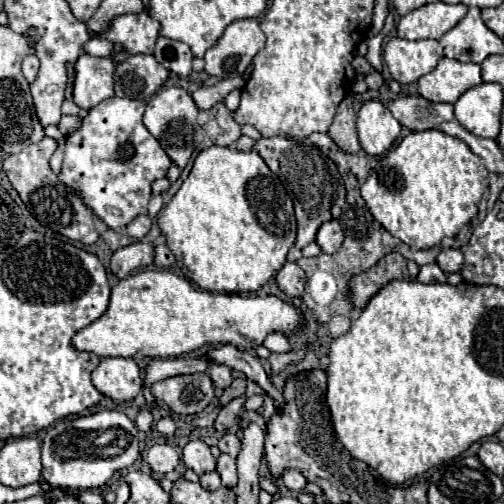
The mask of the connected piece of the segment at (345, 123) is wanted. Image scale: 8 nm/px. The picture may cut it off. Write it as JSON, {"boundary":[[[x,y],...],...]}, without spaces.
{"boundary":[[[346,96],[340,102],[340,108],[334,116],[334,122],[332,122],[328,134],[338,144],[340,150],[344,150],[348,154],[358,154],[362,148],[360,148],[360,142],[356,136],[356,112],[354,112],[352,104],[354,104],[352,96]]]}

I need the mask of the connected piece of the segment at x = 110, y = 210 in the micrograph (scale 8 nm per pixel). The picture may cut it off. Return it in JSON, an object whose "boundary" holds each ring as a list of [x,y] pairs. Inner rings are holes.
{"boundary":[[[114,96],[94,106],[82,120],[80,130],[66,138],[60,180],[74,188],[94,216],[114,230],[124,228],[140,214],[148,214],[150,186],[156,178],[164,178],[172,164],[158,140],[142,124],[142,114],[144,104],[140,100]]]}

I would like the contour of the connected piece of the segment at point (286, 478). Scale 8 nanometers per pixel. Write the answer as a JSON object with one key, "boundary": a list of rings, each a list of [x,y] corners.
{"boundary":[[[286,470],[284,476],[282,476],[282,482],[284,482],[286,488],[290,488],[292,492],[302,492],[302,490],[306,488],[306,484],[308,484],[308,480],[306,480],[300,472],[296,472],[296,470]]]}

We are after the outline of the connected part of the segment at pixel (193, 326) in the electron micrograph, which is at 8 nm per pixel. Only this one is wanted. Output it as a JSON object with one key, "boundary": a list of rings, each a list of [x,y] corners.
{"boundary":[[[144,270],[122,278],[110,294],[108,310],[76,332],[72,346],[80,352],[106,356],[148,356],[172,358],[194,352],[206,344],[232,344],[240,350],[252,352],[264,342],[270,332],[290,334],[300,324],[300,312],[278,296],[238,296],[212,294],[198,290],[186,278],[170,270]]]}

